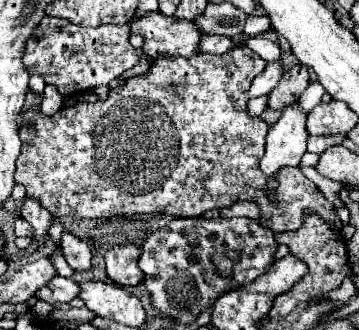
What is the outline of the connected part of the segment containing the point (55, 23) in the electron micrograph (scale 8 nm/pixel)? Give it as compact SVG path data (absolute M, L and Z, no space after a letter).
M46 16L28 38L22 62L30 74L42 76L46 84L56 84L62 96L74 96L78 92L86 92L100 84L110 84L122 72L138 64L142 50L132 48L128 36L130 36L130 28L126 24L80 28L80 26L70 26L70 22L64 22L62 18Z

